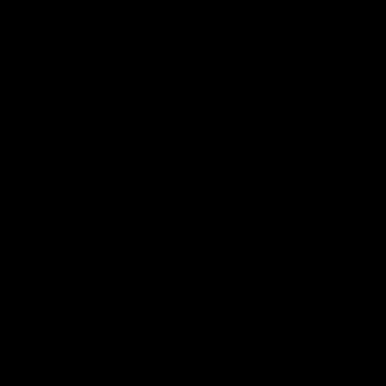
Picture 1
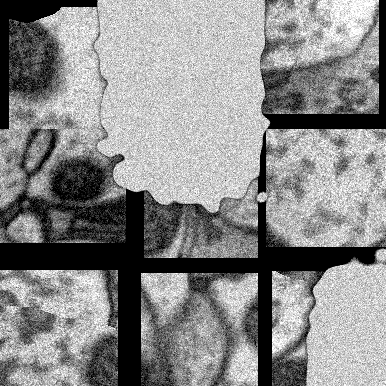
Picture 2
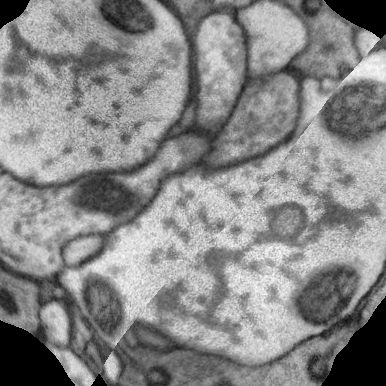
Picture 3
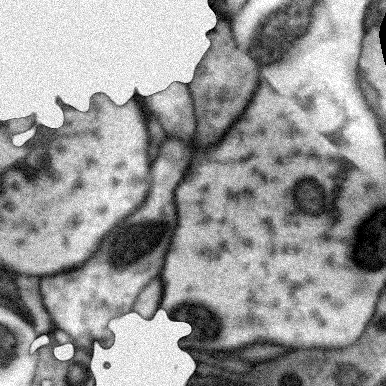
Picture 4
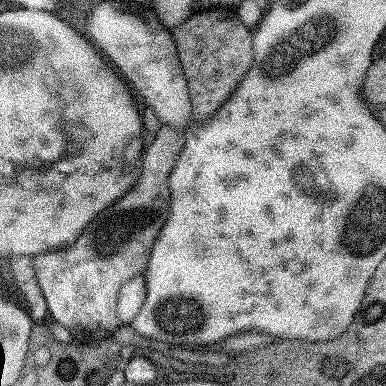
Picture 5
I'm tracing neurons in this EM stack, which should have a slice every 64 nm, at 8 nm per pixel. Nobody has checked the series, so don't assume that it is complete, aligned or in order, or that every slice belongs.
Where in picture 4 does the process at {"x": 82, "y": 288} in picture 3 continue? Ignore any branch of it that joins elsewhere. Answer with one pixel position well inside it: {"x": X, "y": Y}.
{"x": 247, "y": 266}

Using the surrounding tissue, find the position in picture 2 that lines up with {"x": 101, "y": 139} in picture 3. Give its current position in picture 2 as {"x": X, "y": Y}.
{"x": 384, "y": 169}

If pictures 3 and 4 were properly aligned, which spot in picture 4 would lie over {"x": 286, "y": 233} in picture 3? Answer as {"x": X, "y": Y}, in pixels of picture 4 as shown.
{"x": 313, "y": 204}

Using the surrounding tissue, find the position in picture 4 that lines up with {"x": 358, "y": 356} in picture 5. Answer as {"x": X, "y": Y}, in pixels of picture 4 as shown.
{"x": 372, "y": 363}

